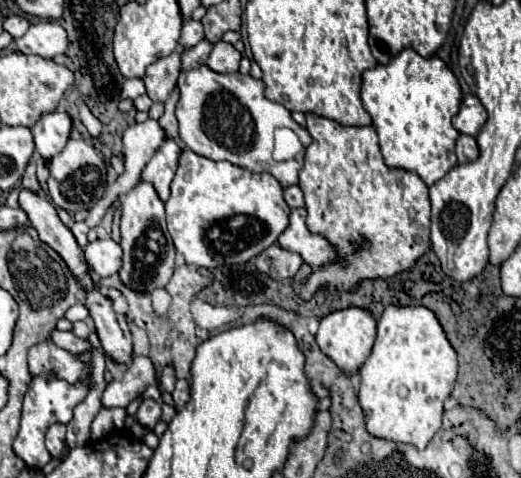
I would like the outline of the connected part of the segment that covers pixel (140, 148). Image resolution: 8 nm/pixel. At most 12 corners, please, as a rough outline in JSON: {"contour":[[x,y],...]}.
{"contour":[[156,119],[124,133],[124,173],[106,187],[86,221],[74,223],[80,247],[118,197],[140,181],[144,165],[166,141]]}

